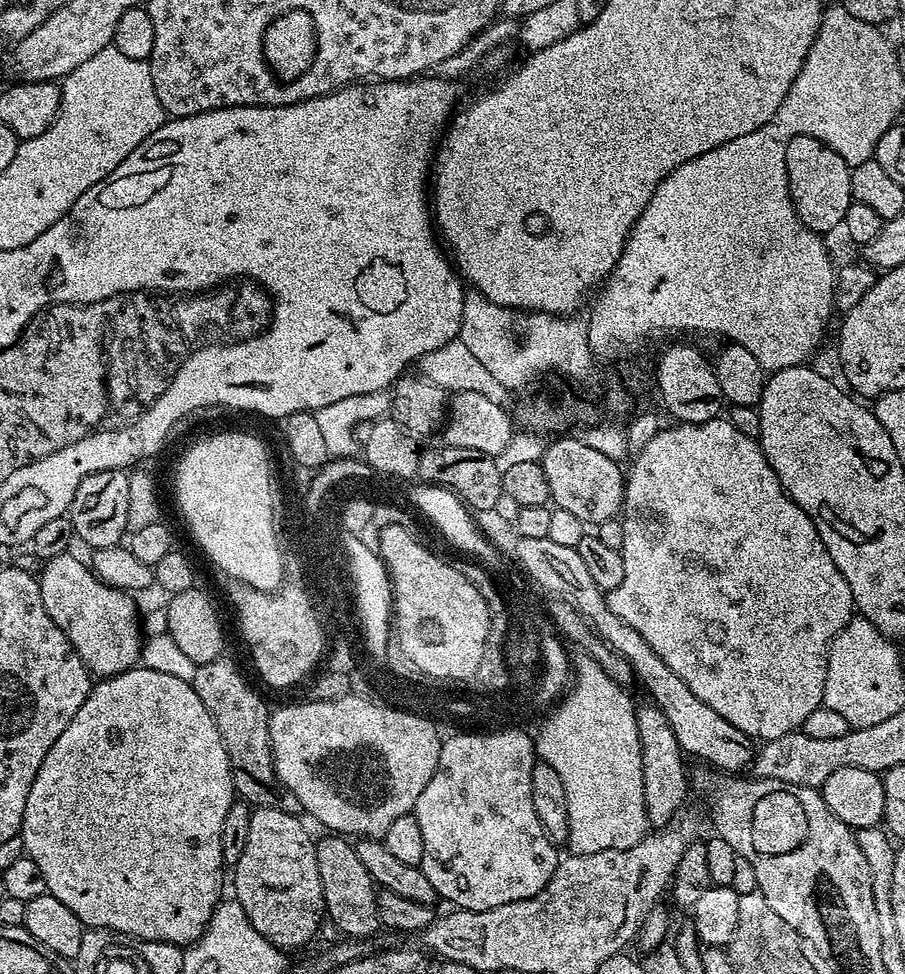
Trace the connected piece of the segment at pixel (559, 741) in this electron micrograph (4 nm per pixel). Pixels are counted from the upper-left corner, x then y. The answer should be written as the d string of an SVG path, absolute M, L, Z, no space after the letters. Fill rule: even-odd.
M579 650L570 656L570 687L562 699L549 711L540 733L535 733L536 755L543 763L554 766L566 786L566 814L570 822L568 831L569 853L598 854L602 850L626 850L644 839L650 825L644 795L642 794L642 750L638 742L637 705L627 696L621 685L615 684L606 672Z

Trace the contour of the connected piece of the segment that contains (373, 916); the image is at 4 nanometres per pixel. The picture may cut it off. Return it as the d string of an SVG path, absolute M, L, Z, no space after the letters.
M324 834L316 840L316 857L318 858L318 878L322 878L322 894L324 895L324 911L327 919L340 932L345 932L345 937L360 938L356 936L372 936L376 931L381 931L382 925L378 906L376 905L376 893L378 885L370 878L366 866L362 866L362 858L358 858L356 845L351 839L339 834Z

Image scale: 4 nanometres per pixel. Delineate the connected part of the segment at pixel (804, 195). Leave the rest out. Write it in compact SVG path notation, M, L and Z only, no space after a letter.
M799 136L786 146L786 178L794 210L800 222L811 232L829 234L843 225L846 210L853 204L850 178L852 168L838 153L832 149L831 143Z

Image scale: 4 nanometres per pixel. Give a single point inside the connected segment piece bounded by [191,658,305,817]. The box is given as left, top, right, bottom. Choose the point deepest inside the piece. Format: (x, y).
(239, 712)

